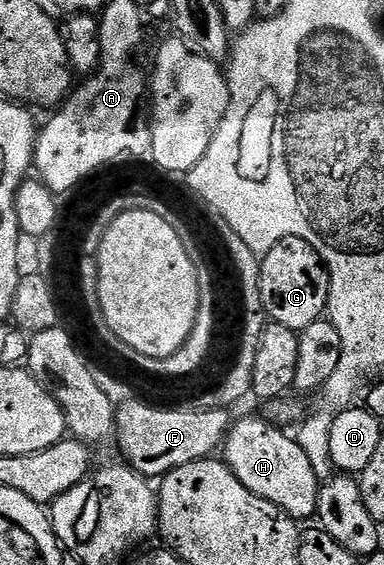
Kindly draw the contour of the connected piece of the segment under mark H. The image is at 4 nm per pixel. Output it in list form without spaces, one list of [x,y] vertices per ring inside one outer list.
[[[241,417],[232,422],[223,442],[223,460],[229,470],[255,495],[275,503],[298,523],[318,516],[317,504],[322,478],[315,475],[311,462],[299,447],[296,436],[284,433],[272,420],[261,417]]]

